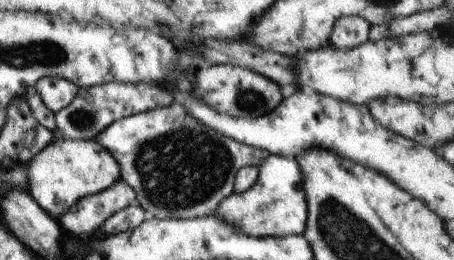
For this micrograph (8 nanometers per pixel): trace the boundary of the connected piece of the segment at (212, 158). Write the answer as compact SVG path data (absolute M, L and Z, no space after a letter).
M182 103L141 112L112 123L95 139L99 145L116 159L121 180L132 187L136 202L144 212L150 212L157 219L198 218L215 213L220 203L234 194L233 184L238 171L245 166L256 166L269 155L265 150L239 143L221 135L191 117Z

